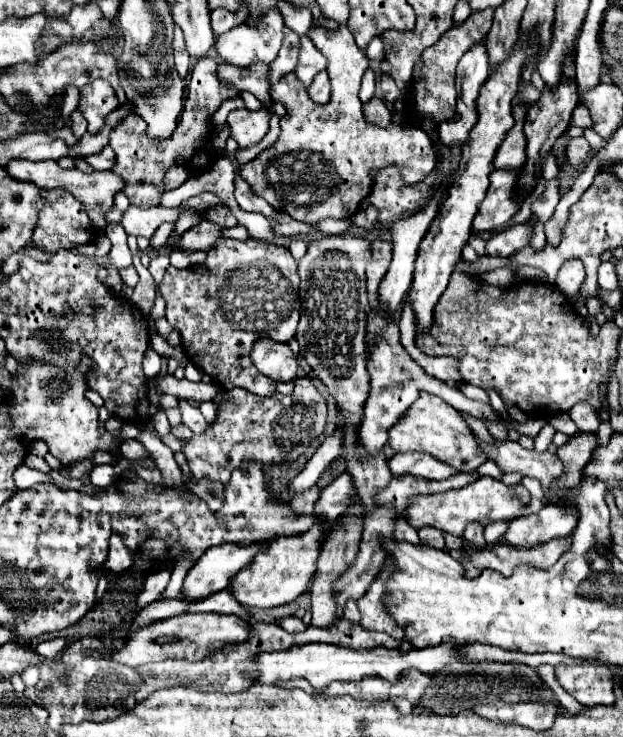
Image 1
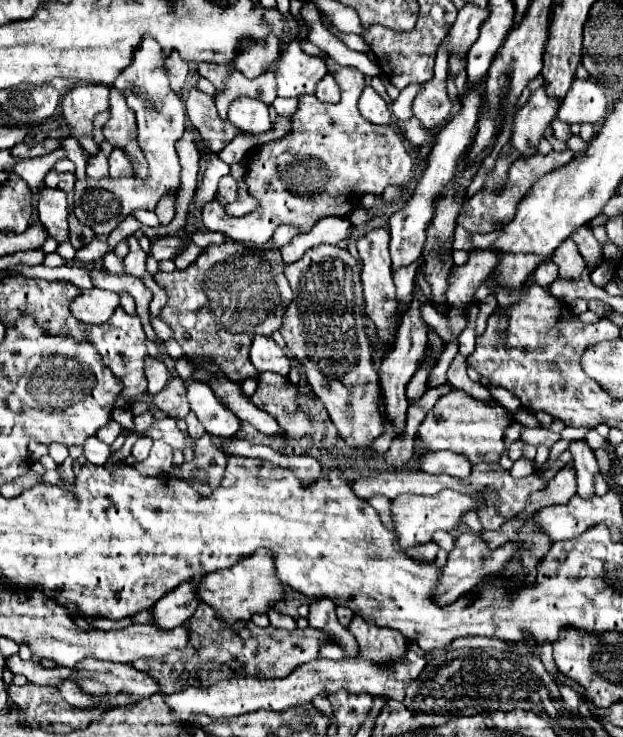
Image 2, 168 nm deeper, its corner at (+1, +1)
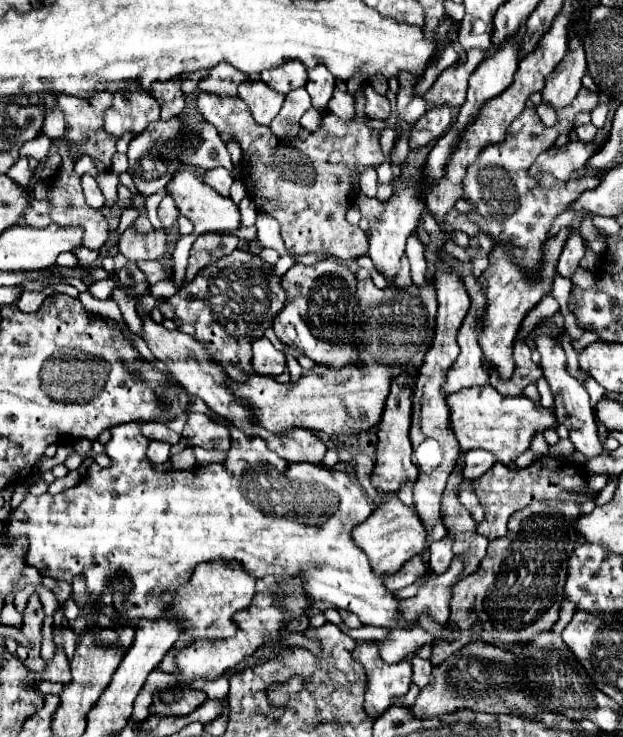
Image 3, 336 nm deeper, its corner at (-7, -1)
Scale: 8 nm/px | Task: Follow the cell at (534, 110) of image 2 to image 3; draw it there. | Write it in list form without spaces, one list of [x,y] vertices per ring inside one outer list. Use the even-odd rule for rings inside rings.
[[[574,35],[570,39],[566,57],[548,75],[542,99],[548,101],[556,111],[568,107],[568,103],[572,103],[572,99],[578,95],[584,75],[586,75],[586,57],[582,47],[582,37]]]

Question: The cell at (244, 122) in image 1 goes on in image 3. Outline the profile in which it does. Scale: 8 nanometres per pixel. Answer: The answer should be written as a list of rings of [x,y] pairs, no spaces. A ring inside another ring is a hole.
[[[248,79],[248,81],[252,83],[242,83],[238,95],[250,107],[254,119],[260,125],[270,125],[270,121],[278,115],[284,103],[284,95],[280,95],[278,91],[272,91],[270,87],[264,87],[260,79]]]

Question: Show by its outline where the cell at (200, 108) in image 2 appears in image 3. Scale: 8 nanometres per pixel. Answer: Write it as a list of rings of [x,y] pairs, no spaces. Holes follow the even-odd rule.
[[[362,89],[354,99],[356,99],[356,121],[346,123],[334,115],[334,125],[330,125],[333,114],[324,112],[321,117],[320,131],[315,131],[314,135],[304,133],[300,139],[280,139],[280,137],[270,136],[274,135],[270,127],[260,127],[252,119],[252,115],[248,115],[248,107],[244,107],[244,101],[240,97],[220,97],[216,93],[200,93],[196,101],[198,113],[206,121],[216,125],[224,141],[234,137],[240,143],[244,156],[242,157],[242,183],[246,185],[246,193],[256,203],[260,213],[266,213],[278,219],[282,227],[282,241],[286,249],[292,253],[298,253],[298,255],[328,253],[338,259],[356,259],[356,257],[368,255],[368,235],[360,227],[354,227],[348,221],[344,221],[344,213],[352,201],[348,199],[352,193],[348,179],[354,167],[356,169],[378,167],[384,161],[384,153],[380,149],[380,133],[366,125],[368,117],[364,113]]]

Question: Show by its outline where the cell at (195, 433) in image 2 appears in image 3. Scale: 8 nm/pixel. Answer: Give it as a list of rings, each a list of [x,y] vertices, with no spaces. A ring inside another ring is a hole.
[[[190,413],[180,433],[182,447],[204,447],[204,449],[230,449],[230,431],[222,425],[216,425],[202,413]]]

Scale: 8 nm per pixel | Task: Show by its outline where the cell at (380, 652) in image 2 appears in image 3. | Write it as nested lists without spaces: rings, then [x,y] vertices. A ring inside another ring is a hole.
[[[358,641],[354,649],[354,659],[364,667],[368,687],[364,713],[370,719],[378,719],[390,705],[396,703],[402,695],[408,693],[412,683],[412,663],[408,659],[388,665],[380,659],[376,643]]]

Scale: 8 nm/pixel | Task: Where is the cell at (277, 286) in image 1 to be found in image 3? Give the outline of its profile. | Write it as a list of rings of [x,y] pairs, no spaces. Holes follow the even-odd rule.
[[[236,249],[232,255],[202,269],[212,271],[212,275],[196,275],[192,283],[182,285],[182,289],[160,307],[164,317],[172,319],[180,331],[200,339],[232,379],[242,379],[242,375],[248,377],[252,373],[250,345],[270,327],[272,317],[280,313],[286,303],[280,279],[268,275],[260,265],[258,255]]]

